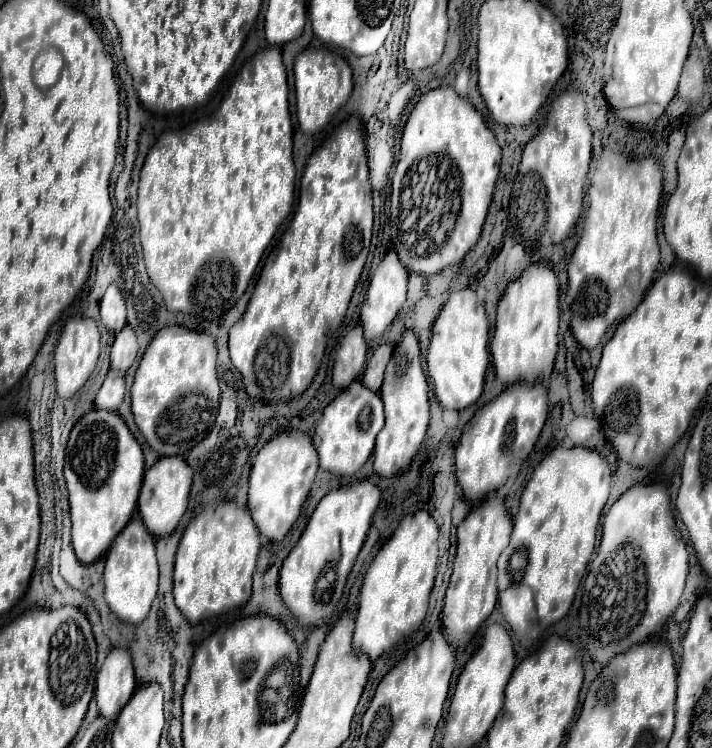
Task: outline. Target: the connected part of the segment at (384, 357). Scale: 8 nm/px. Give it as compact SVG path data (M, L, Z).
M381 343L381 345L377 345L371 351L371 357L369 357L367 367L365 367L365 373L363 373L363 385L365 387L369 387L373 391L379 391L381 389L383 373L385 373L385 367L389 363L391 353L393 353L393 345L391 343Z

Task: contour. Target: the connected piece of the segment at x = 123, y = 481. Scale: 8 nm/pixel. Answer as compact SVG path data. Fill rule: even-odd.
M93 409L71 429L65 457L65 481L71 505L73 549L81 563L99 559L127 525L143 481L143 453L125 421L113 411Z

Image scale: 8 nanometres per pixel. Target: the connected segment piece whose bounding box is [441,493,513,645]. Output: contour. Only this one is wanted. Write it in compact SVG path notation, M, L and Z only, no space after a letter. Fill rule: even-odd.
M493 493L481 505L477 505L467 519L457 527L457 555L455 569L445 593L445 605L441 613L443 629L453 645L463 637L475 635L483 621L491 615L497 603L497 559L509 543L511 535L511 515L505 507L505 501Z

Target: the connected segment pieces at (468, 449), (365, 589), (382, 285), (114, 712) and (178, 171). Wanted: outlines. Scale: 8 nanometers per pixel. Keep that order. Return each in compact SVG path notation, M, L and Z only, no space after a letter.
M537 381L537 385L513 385L513 389L501 391L475 411L471 421L463 427L455 449L455 475L467 501L483 501L487 493L505 485L515 473L515 467L519 469L545 425L547 409L547 389Z
M427 511L405 515L391 539L375 555L359 595L353 649L377 659L401 637L415 631L427 613L427 599L437 573L437 523Z
M389 251L383 257L383 261L379 263L379 267L373 271L371 281L369 281L369 289L367 289L367 295L365 295L365 301L361 305L361 325L363 325L365 339L369 343L383 337L385 329L393 323L393 319L397 317L397 311L405 303L405 295L407 295L407 271L401 265L397 253Z
M113 647L95 677L95 701L99 713L115 721L119 711L131 699L135 687L137 683L133 675L131 653L127 649Z
M269 47L259 53L255 53L245 65L241 67L237 79L233 81L231 89L223 97L221 105L213 115L207 119L199 120L179 131L165 132L155 141L155 145L149 149L141 177L139 177L139 191L137 191L137 219L141 227L141 247L143 247L143 257L145 257L145 267L149 273L151 283L159 289L163 303L169 311L183 311L189 315L199 315L199 313L209 313L209 317L219 317L219 311L229 311L239 297L245 293L259 261L273 239L277 227L283 223L283 219L291 213L293 209L293 191L295 191L295 165L291 159L291 149L293 149L293 125L291 125L291 115L289 115L289 101L287 101L287 73L281 63L281 49L279 47Z

